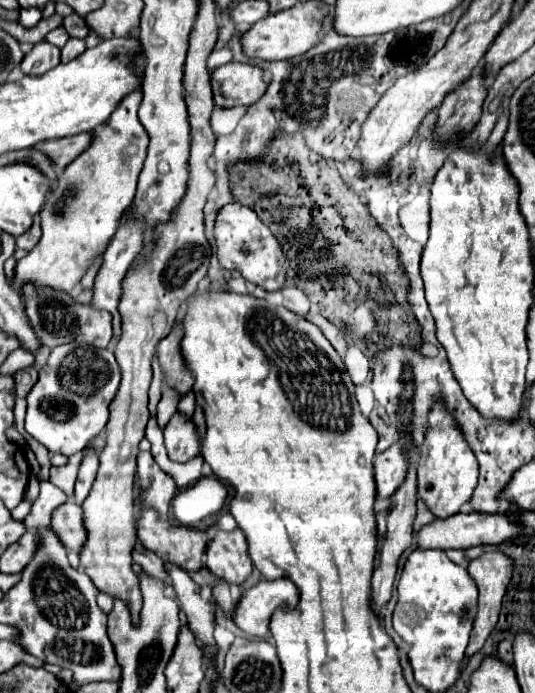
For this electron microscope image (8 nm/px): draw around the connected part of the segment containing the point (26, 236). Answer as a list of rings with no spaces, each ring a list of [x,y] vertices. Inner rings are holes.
[[[34,222],[32,226],[30,226],[30,230],[28,232],[24,232],[22,236],[18,236],[16,238],[16,246],[18,248],[22,248],[22,250],[32,250],[36,244],[38,244],[38,240],[40,240],[40,224],[38,222]]]

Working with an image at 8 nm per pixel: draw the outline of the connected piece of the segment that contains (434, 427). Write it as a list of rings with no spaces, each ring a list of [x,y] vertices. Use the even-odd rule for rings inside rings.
[[[438,402],[430,412],[426,438],[420,446],[418,496],[424,500],[424,504],[436,518],[448,518],[458,514],[462,504],[472,500],[476,484],[478,484],[478,460],[472,454],[466,440],[462,438],[452,416],[448,416],[444,404]]]

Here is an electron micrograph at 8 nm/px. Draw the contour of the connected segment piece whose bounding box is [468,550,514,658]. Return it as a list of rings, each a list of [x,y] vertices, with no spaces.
[[[492,550],[492,552],[486,552],[478,558],[474,558],[468,566],[468,574],[474,578],[474,582],[478,584],[478,590],[480,590],[480,596],[478,596],[478,614],[474,618],[474,628],[472,628],[472,636],[470,636],[470,644],[468,644],[468,658],[472,654],[476,654],[486,638],[490,636],[490,632],[494,630],[496,622],[498,622],[498,616],[500,616],[500,608],[502,608],[502,598],[508,590],[508,584],[512,580],[512,572],[514,572],[514,560],[510,556],[506,556],[504,552],[500,550]]]

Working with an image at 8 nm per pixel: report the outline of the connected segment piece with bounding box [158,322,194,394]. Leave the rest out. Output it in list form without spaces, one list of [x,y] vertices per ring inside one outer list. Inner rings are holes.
[[[176,322],[172,332],[164,340],[160,340],[158,358],[164,368],[164,378],[168,380],[168,384],[174,386],[180,394],[186,394],[194,384],[194,376],[192,372],[188,372],[188,364],[180,352],[182,336],[184,336],[184,328],[180,322]]]

